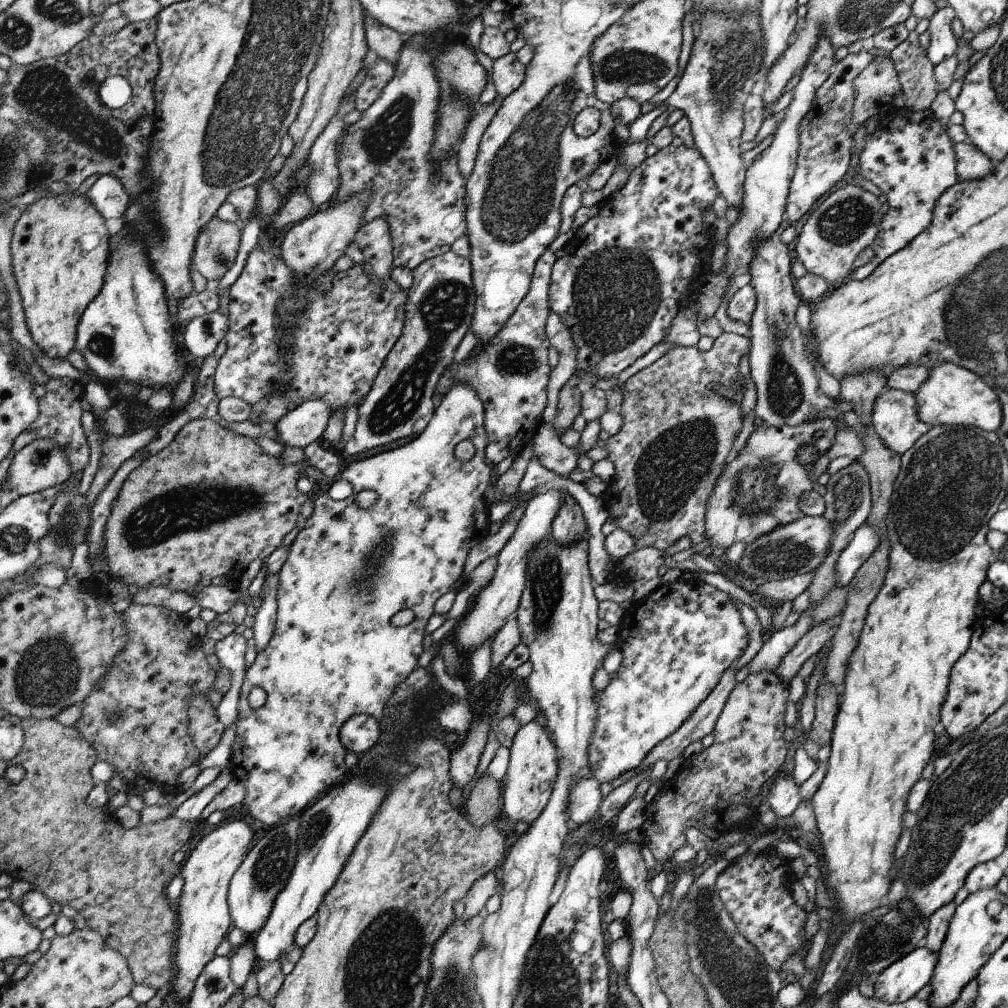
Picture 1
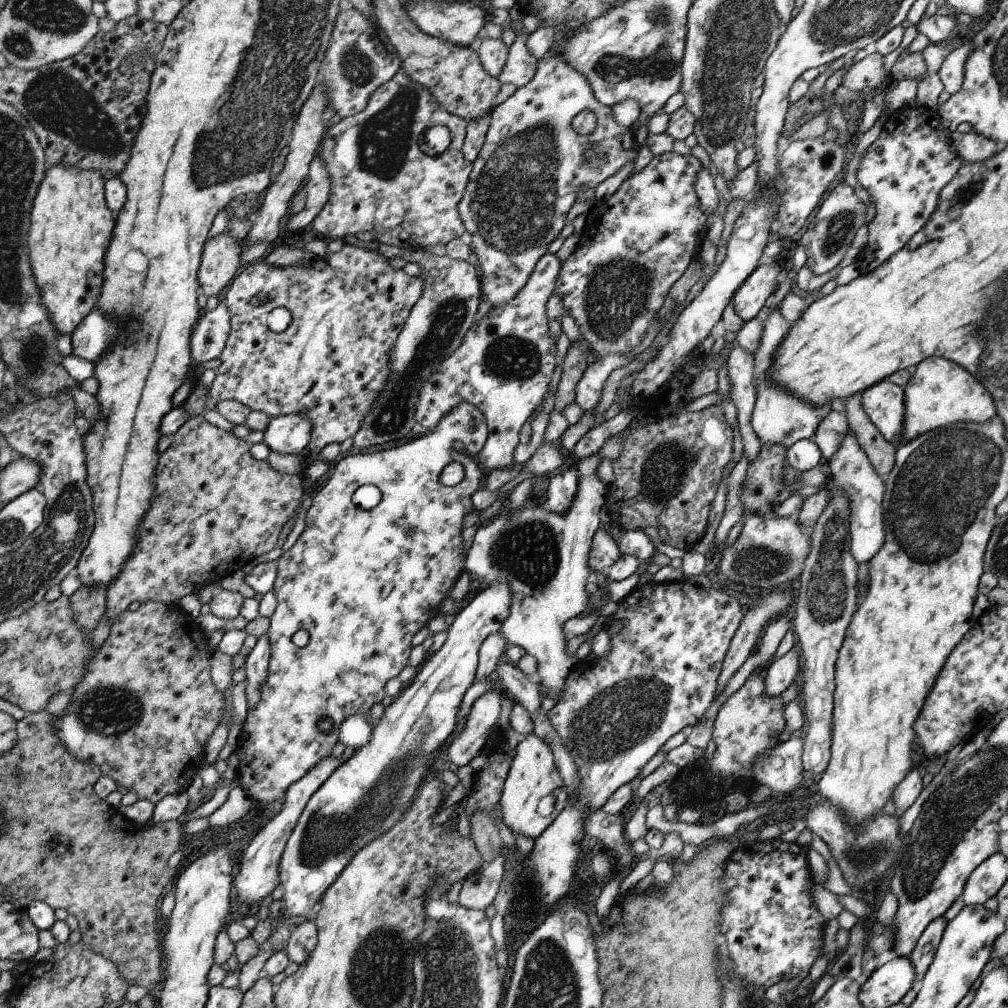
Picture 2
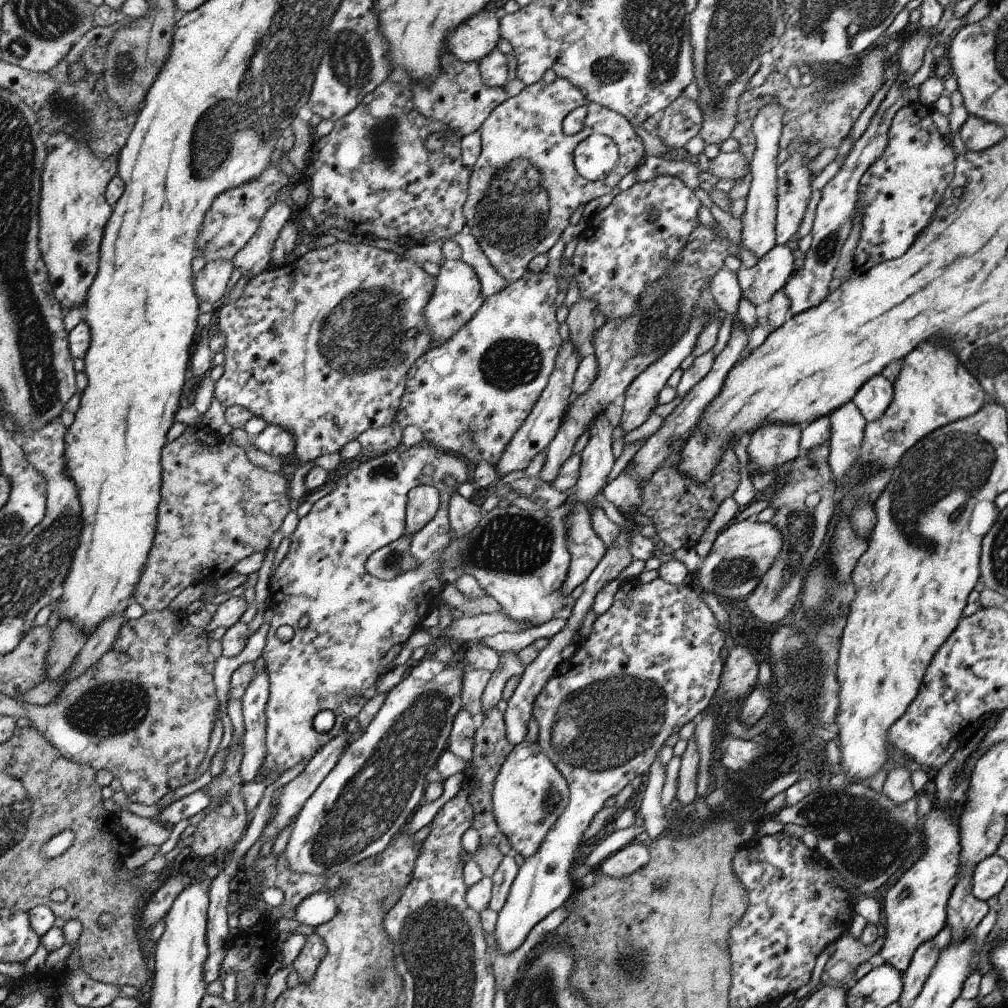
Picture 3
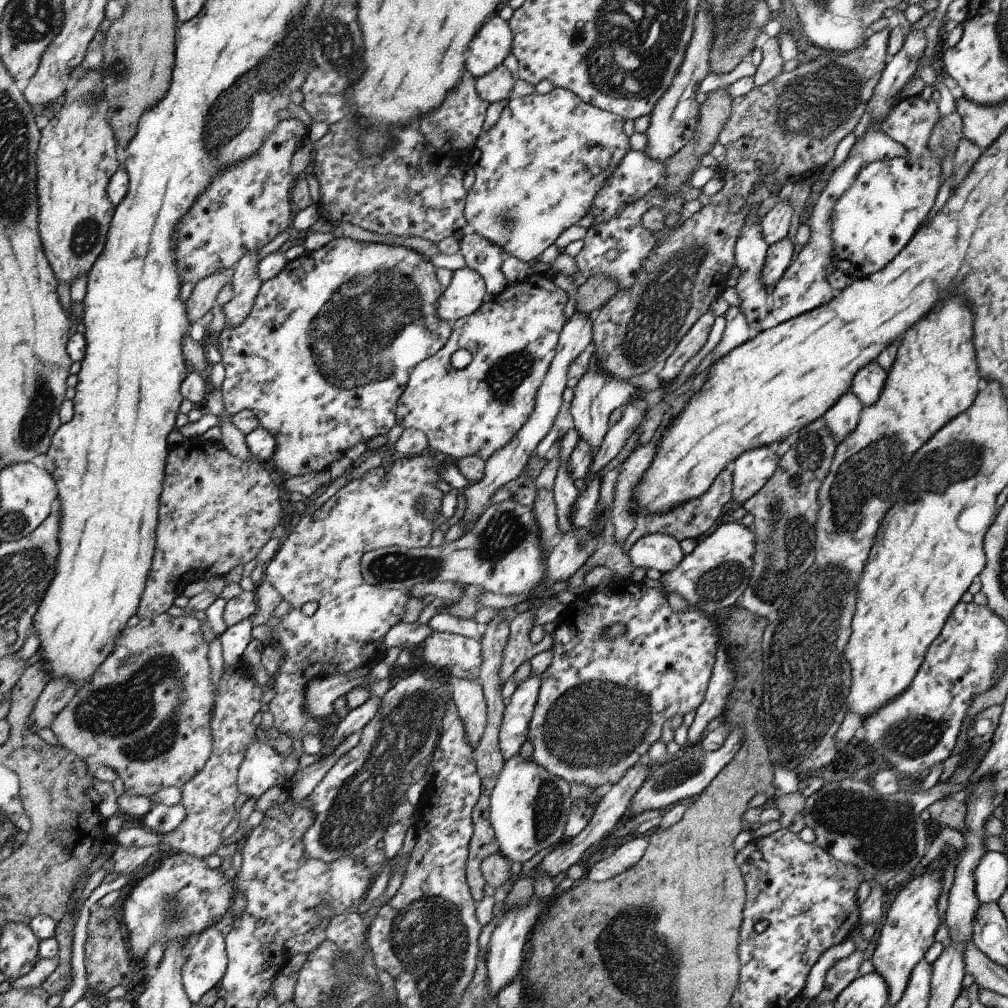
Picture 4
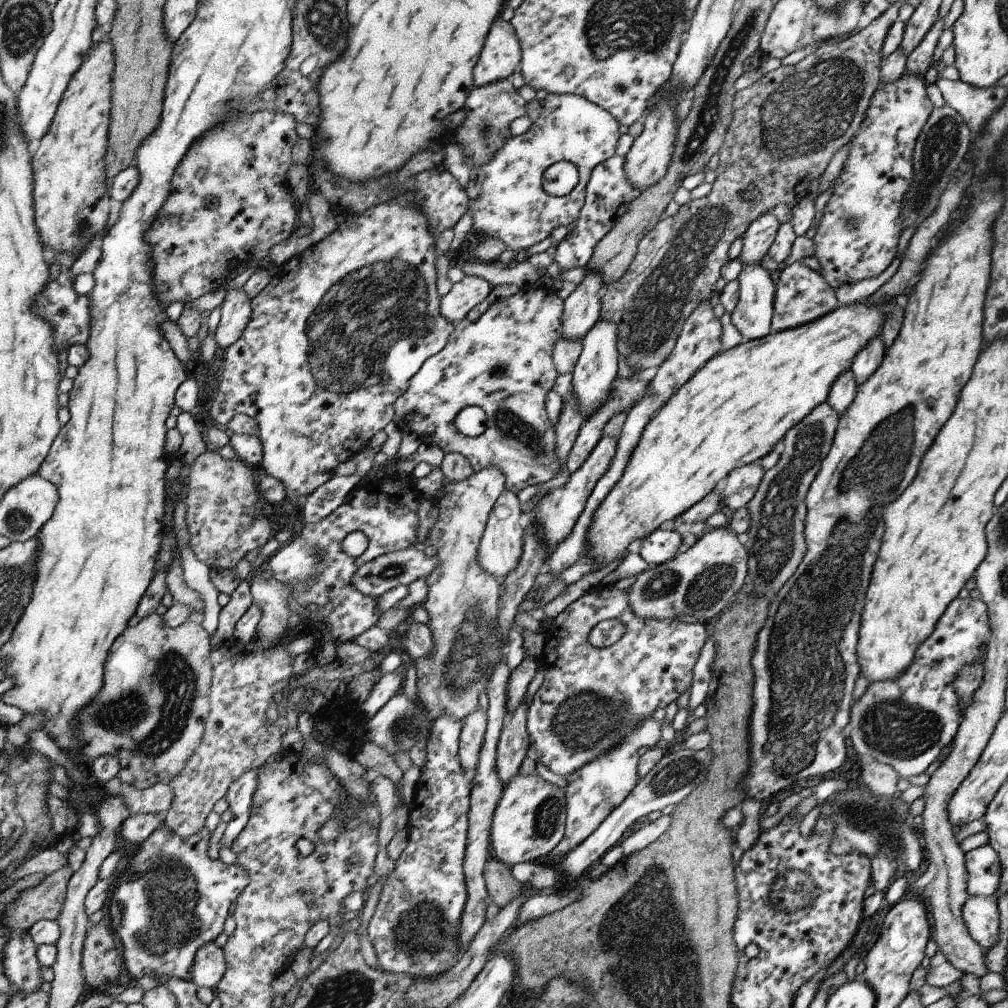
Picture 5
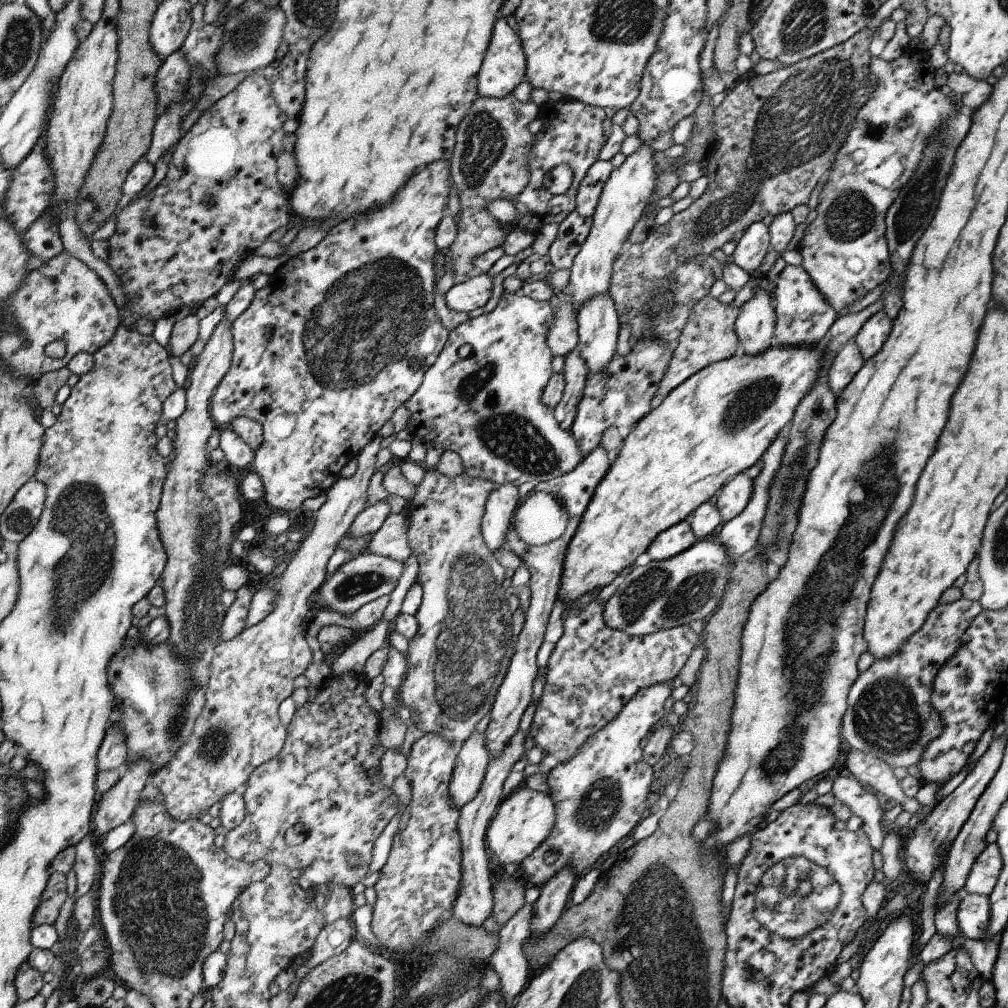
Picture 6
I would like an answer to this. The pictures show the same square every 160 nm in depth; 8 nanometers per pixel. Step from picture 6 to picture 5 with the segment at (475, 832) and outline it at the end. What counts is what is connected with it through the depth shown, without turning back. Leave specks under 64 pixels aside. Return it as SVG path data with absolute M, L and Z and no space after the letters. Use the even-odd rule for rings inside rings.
M525 700L523 704L520 705L509 718L509 721L504 725L501 730L499 741L497 744L497 757L496 757L496 770L500 779L505 785L513 776L518 775L518 770L520 770L520 765L522 760L526 758L527 753L529 753L529 736L527 731L527 710L525 705Z

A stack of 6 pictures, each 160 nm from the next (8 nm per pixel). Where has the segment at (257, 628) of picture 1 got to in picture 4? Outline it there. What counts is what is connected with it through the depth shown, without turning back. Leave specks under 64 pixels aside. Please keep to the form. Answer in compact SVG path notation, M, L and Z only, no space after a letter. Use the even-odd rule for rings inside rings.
M262 742L252 745L238 772L240 795L259 799L272 786L285 786L298 770L299 758L294 753L283 756Z

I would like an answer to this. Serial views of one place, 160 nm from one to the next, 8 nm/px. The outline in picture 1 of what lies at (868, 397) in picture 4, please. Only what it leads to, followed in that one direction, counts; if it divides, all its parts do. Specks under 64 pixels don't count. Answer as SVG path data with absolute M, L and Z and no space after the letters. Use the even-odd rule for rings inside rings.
M888 386L874 401L871 421L882 444L900 456L931 427L920 420L915 395Z

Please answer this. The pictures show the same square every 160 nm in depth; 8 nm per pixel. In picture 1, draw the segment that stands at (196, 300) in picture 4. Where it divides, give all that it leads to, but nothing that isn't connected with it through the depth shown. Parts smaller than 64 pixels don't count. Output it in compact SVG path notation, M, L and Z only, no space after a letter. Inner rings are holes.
M217 215L201 231L193 255L194 269L207 280L221 279L232 266L240 246L240 227L236 223L220 220Z

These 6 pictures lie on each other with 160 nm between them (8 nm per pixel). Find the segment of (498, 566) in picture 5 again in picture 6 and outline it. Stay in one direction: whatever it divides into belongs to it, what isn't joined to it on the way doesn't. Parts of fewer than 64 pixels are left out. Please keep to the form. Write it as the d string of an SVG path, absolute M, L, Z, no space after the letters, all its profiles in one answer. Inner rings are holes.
M503 484L495 488L487 500L483 514L483 539L490 548L500 548L502 540L506 538L508 526L513 522L516 506L520 502L520 492L515 484Z

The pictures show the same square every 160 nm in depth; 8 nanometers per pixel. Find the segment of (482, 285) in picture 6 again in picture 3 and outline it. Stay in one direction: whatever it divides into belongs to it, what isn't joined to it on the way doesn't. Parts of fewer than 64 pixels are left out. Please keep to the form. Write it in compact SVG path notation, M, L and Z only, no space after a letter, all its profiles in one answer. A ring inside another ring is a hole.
M451 260L444 263L441 268L440 286L436 294L425 308L425 326L431 326L433 332L433 345L440 346L451 336L456 334L470 319L478 314L478 308L482 307L484 300L483 290L480 290L481 280L478 273L471 265L462 260Z

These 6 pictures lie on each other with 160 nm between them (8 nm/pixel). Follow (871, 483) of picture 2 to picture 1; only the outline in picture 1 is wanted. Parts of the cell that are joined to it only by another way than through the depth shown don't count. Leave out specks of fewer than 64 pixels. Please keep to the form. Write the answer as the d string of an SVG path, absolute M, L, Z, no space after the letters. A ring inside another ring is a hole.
M866 521L860 528L853 532L848 546L839 554L837 562L837 573L839 584L836 586L842 589L854 578L856 572L865 560L878 548L878 532Z

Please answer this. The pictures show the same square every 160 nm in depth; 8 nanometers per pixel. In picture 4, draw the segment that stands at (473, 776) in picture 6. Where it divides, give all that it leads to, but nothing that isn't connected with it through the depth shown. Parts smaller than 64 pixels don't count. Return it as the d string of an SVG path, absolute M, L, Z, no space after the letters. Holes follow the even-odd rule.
M450 677L452 697L459 715L466 725L467 739L475 748L487 725L487 704L483 695L483 686L472 680Z

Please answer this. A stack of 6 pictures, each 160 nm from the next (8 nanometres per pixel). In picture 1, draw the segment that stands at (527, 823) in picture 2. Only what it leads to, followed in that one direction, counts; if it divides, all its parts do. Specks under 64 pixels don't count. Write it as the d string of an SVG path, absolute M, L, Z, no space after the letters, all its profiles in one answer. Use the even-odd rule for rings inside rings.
M530 722L521 726L514 736L510 748L510 763L506 772L506 783L502 788L503 812L516 822L528 822L530 825L548 805L556 776L559 770L559 757L551 736L540 722Z

